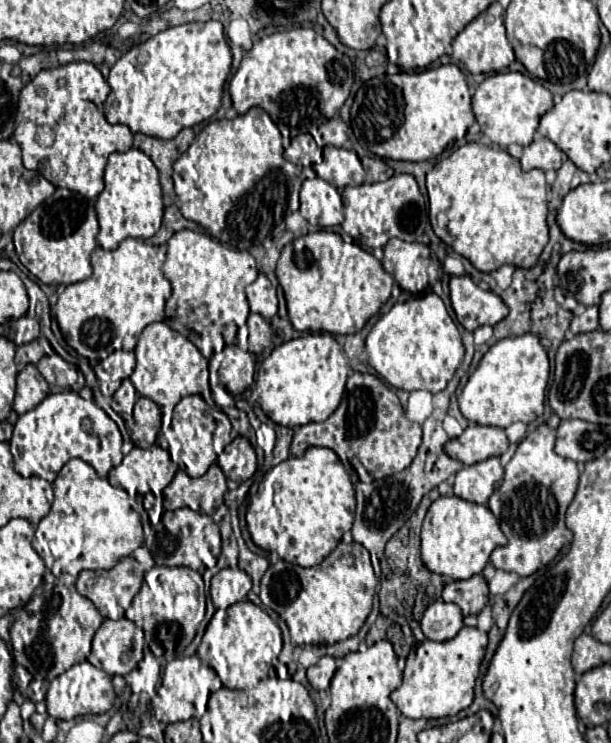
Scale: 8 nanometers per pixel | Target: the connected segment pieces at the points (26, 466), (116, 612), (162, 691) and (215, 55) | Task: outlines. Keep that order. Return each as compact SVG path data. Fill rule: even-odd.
M78 392L48 394L36 408L18 418L8 444L20 476L40 476L48 482L54 482L56 472L70 458L82 458L102 478L122 462L122 434L116 422L96 402L84 400Z
M126 556L114 568L110 568L110 570L102 570L102 572L98 572L98 570L86 570L86 572L82 572L78 576L76 590L82 596L90 598L104 618L118 620L118 618L124 616L126 608L130 608L132 598L138 594L138 590L142 586L142 580L144 580L144 568L136 562L136 558Z
M188 656L176 658L166 664L164 674L162 674L162 684L156 692L156 698L152 700L152 710L154 716L164 722L180 722L180 720L190 720L190 718L200 719L207 709L207 704L211 692L222 687L222 682L212 668L202 666L198 656Z
M218 20L182 24L176 28L168 28L158 32L150 40L132 46L112 68L108 74L108 84L112 88L110 96L104 102L104 116L110 124L124 124L132 130L132 134L142 132L146 136L170 140L182 128L196 126L216 114L222 104L224 82L230 74L232 52L224 38L224 26Z

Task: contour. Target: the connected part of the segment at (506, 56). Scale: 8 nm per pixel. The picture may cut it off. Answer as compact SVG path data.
M492 2L478 18L474 18L452 42L451 59L454 64L464 66L470 74L488 74L500 72L515 61L515 54L504 30L504 8L498 2Z

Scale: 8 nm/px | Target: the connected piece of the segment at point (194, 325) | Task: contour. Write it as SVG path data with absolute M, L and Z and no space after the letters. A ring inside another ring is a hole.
M180 230L168 240L168 254L162 270L172 284L164 322L194 342L200 350L202 342L212 344L210 330L214 321L234 322L238 327L246 324L250 308L244 290L258 276L256 260L249 251L220 244L202 232Z

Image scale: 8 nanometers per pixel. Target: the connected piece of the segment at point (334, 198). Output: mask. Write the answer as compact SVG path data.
M322 178L304 180L300 190L300 214L314 226L336 226L344 220L340 192Z

